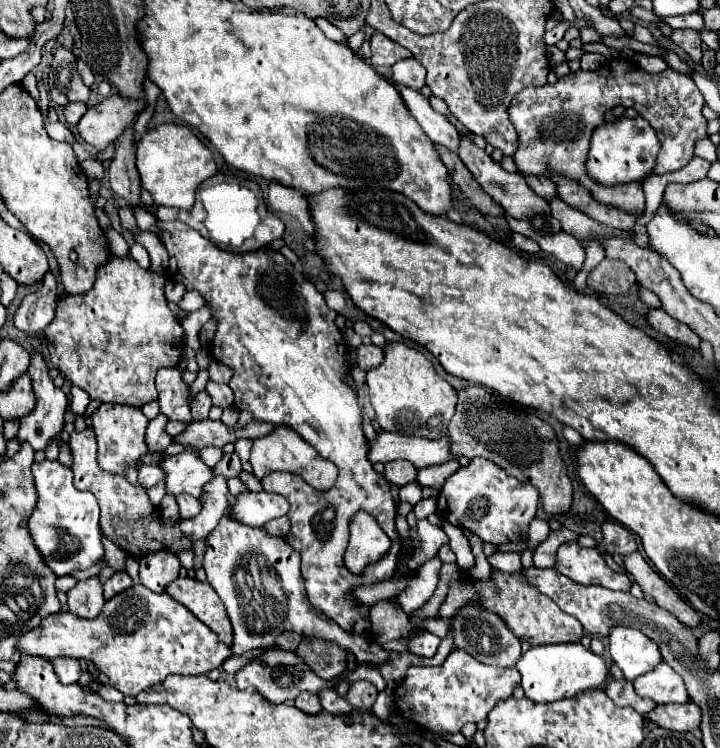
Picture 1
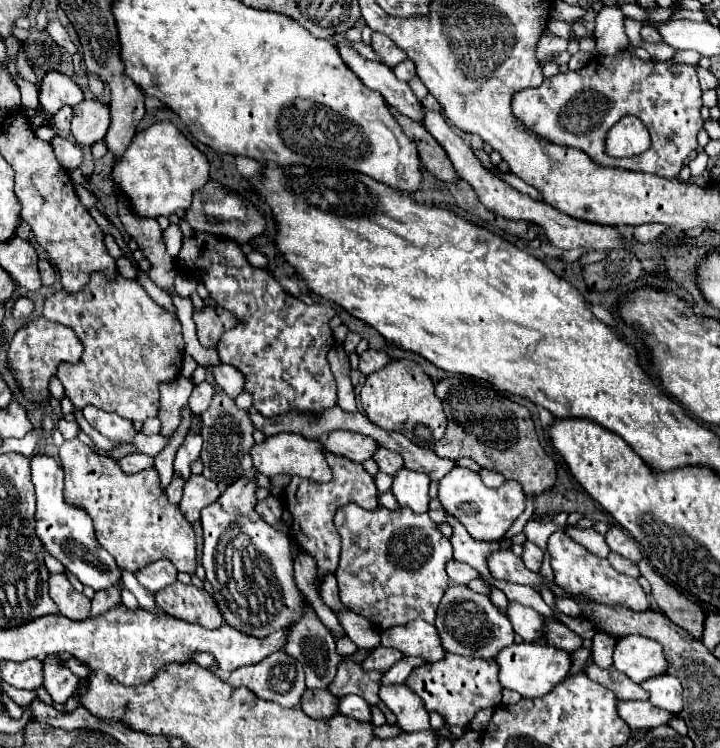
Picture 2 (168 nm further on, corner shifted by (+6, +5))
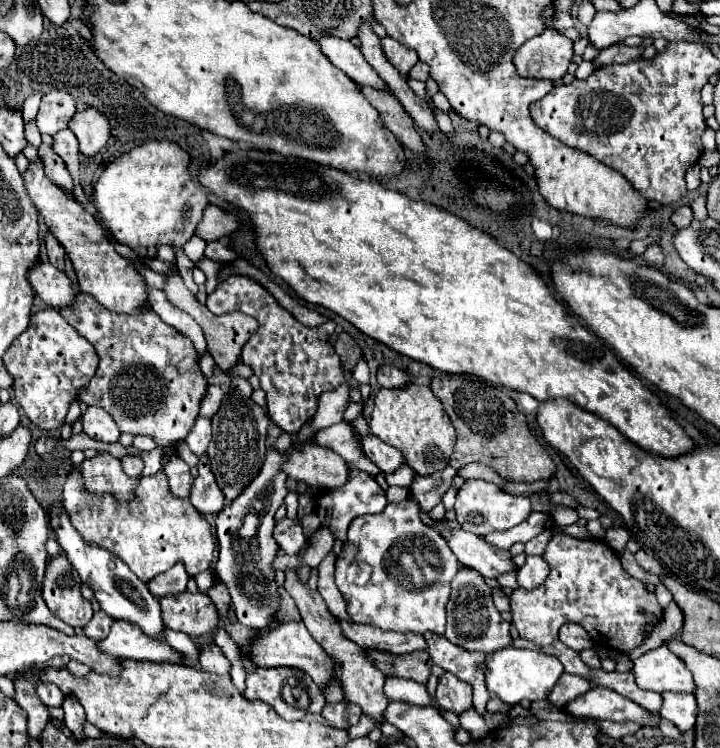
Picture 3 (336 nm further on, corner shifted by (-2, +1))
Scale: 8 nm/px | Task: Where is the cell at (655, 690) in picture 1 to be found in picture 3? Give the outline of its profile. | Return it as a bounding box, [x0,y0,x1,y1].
[660,692,698,732]

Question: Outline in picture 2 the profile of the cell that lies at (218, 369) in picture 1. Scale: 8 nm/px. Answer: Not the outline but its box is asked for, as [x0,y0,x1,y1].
[214,364,244,398]

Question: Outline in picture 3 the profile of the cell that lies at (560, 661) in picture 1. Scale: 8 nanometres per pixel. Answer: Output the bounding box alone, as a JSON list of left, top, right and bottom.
[486,646,564,706]

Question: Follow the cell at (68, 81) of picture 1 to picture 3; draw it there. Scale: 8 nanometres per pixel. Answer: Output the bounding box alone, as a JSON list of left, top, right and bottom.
[36,90,76,136]

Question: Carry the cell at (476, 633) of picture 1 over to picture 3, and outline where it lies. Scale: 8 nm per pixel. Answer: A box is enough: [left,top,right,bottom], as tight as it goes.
[444,568,512,654]

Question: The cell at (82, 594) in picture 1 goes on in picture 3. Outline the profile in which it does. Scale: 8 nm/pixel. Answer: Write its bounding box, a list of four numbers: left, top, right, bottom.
[42,554,94,632]

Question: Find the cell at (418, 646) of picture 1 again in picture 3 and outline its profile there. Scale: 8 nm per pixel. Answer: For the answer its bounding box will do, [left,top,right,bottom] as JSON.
[424,632,490,716]

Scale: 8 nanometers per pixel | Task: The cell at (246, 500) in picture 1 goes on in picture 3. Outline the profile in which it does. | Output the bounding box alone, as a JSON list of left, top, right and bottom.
[274,518,306,556]

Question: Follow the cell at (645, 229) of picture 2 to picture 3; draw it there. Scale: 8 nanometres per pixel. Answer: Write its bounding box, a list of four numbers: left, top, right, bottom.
[670,206,692,228]

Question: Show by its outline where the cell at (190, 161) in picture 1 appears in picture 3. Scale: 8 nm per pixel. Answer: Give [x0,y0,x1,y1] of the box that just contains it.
[92,140,208,248]

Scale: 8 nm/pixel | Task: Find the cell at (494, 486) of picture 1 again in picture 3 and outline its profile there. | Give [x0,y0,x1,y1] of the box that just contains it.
[454,480,532,536]

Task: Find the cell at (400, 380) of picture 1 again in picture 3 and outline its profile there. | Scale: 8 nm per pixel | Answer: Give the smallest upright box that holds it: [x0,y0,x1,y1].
[370,382,456,474]

